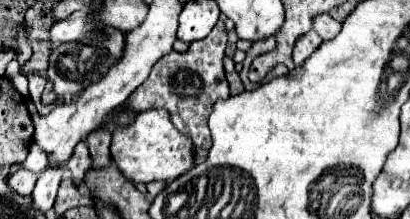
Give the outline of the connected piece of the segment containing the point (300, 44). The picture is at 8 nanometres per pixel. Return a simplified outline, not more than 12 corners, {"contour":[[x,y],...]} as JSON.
{"contour":[[315,31],[297,41],[295,65],[303,65],[323,41]]}

